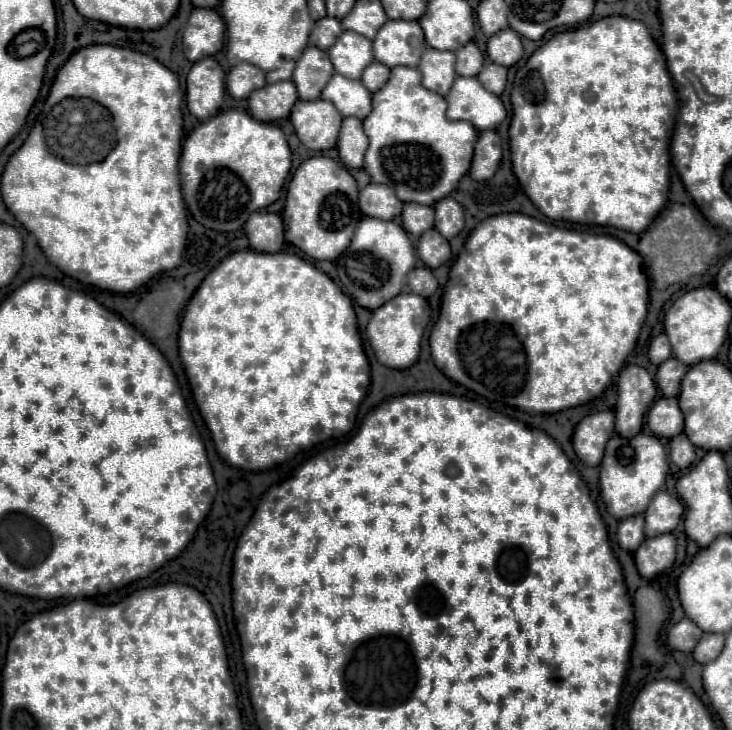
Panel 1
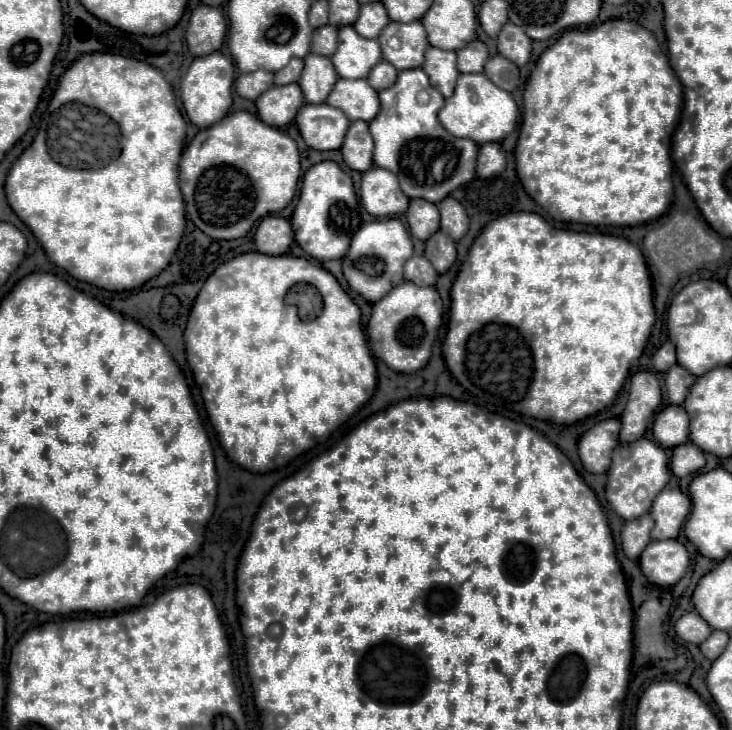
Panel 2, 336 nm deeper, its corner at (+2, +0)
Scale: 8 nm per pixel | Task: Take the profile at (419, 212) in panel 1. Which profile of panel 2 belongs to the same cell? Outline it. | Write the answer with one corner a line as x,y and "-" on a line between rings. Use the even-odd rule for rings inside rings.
412,199
410,209
408,209
408,225
412,237
426,241
432,233
440,229
440,213
438,207
430,201
424,199

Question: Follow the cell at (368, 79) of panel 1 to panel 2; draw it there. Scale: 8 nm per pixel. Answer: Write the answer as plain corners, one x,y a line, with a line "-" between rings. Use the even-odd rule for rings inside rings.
380,61
368,75
368,83
380,91
380,89
388,89
396,83
396,77
398,77
398,71
388,63
388,61

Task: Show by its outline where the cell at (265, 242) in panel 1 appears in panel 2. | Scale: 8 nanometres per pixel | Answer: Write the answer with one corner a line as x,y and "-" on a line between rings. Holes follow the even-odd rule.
274,215
264,217
254,235
256,249
266,255
288,253
292,241
294,241
294,233
292,233
290,221
282,217
274,217

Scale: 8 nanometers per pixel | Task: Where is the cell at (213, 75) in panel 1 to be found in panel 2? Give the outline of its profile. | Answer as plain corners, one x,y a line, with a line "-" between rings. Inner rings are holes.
218,51
206,57
196,57
180,83
180,99
188,119
200,129
208,129
216,121
224,119
232,105
232,83
234,83
234,63
230,57

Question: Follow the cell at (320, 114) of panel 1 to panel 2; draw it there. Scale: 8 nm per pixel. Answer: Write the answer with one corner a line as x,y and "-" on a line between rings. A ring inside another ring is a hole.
326,103
302,105
296,115
296,123
306,145
316,151
340,149
350,125
348,117
344,117
340,109

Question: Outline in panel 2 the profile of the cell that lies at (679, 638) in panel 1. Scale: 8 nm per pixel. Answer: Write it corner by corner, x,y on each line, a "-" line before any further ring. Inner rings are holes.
696,611
682,615
682,617
676,621
674,629
676,629
676,635
678,635
682,641
694,643
694,645
700,645
702,641
706,641
708,635
712,633
710,625
708,625

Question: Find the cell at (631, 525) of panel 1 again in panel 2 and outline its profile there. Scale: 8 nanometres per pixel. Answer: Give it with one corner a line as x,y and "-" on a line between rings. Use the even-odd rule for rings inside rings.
642,515
638,519
632,519
622,529
622,551
630,559
638,559
644,551
644,545
648,545
652,531
652,517

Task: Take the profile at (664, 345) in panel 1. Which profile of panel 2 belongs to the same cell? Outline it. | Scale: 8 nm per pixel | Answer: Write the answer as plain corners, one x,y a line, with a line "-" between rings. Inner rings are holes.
666,341
656,353
654,353
654,369
660,373
666,373
676,363
676,349
670,341

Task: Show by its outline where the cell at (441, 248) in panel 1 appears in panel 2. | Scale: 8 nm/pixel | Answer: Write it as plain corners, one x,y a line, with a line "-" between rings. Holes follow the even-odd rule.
436,231
428,241
426,241
426,253
428,261
434,265
434,269
442,275
446,273
454,261
456,261
456,243
444,233

